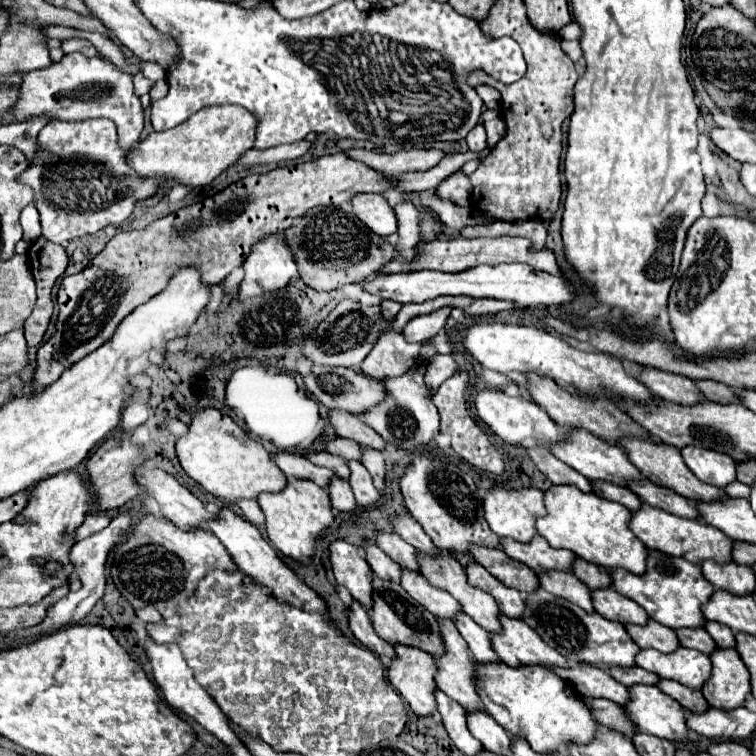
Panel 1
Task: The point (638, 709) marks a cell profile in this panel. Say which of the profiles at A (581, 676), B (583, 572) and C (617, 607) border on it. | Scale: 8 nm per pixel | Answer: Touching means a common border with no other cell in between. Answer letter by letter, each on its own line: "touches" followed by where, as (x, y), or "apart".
A: touches (629, 696)
B: apart
C: apart

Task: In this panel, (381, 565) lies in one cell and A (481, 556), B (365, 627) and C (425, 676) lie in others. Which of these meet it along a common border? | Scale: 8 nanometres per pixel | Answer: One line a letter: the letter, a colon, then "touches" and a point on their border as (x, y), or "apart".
A: apart
B: apart
C: apart

